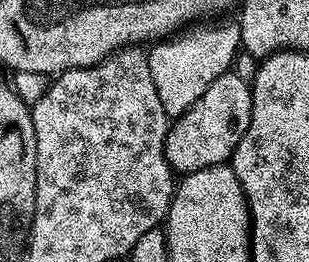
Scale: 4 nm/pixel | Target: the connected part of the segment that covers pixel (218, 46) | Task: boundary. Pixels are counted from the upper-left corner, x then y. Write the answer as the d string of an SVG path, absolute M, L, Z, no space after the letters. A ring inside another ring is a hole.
M237 23L201 24L187 27L173 38L155 43L151 47L154 49L149 49L152 82L156 82L156 94L160 94L160 102L167 117L184 115L202 97L204 90L208 90L208 86L216 82L216 78L231 71L233 64L230 63L233 62L234 55L240 52L242 39ZM198 26L199 28L194 28Z

